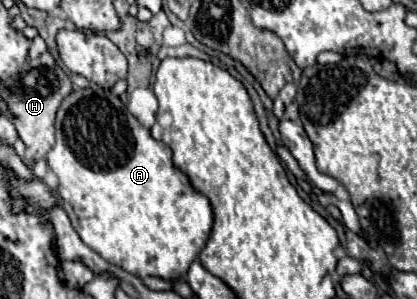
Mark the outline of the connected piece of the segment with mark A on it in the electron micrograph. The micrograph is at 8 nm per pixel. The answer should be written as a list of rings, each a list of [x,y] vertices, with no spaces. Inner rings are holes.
[[[100,86],[74,90],[66,96],[56,116],[56,144],[46,160],[58,176],[62,206],[88,248],[112,266],[140,278],[158,276],[178,280],[186,276],[212,230],[214,214],[210,200],[192,188],[188,176],[172,164],[172,150],[164,142],[154,140],[150,130],[136,122],[118,96],[112,96]]]

